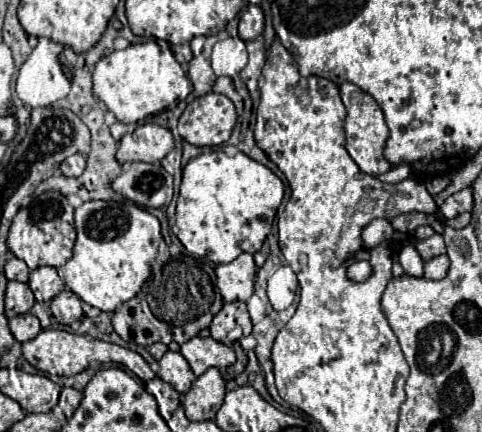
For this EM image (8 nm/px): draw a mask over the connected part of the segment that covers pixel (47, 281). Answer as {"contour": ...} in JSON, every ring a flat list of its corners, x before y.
{"contour":[[42,266,38,270,32,270,28,284,38,302,50,302,56,294,60,294,64,290,64,282,58,276,56,268,52,268,52,266]]}

